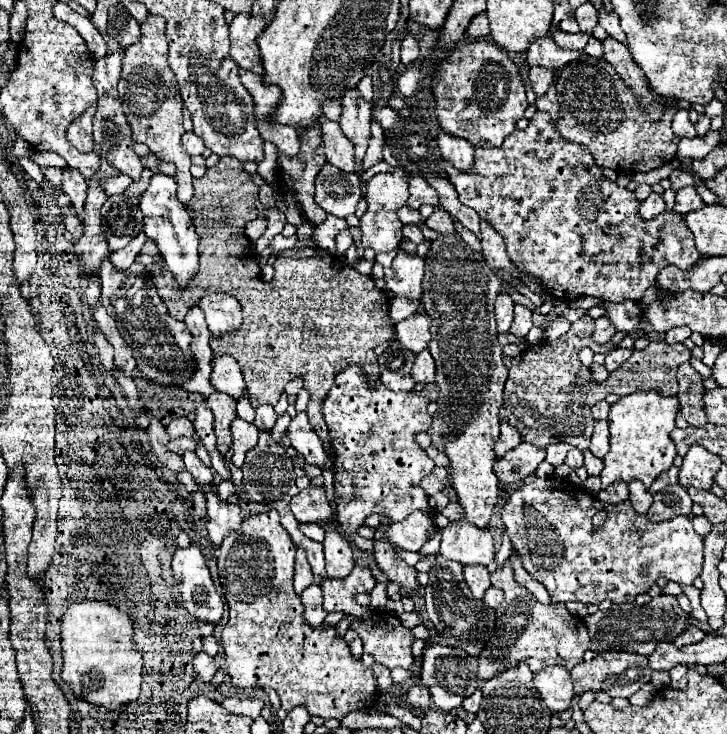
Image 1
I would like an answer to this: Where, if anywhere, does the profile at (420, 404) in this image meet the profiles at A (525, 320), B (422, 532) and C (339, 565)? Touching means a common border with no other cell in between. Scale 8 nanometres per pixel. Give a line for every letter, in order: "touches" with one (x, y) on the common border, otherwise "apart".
A: apart
B: touches (410, 513)
C: touches (342, 532)

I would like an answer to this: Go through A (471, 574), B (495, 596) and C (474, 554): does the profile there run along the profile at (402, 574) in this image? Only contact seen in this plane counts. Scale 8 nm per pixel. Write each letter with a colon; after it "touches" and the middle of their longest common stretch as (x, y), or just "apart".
A: apart
B: apart
C: apart

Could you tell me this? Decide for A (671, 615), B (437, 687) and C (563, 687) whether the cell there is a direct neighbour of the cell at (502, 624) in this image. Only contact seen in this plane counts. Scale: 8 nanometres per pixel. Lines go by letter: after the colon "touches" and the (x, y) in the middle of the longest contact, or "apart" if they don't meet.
A: touches (588, 633)
B: touches (476, 670)
C: touches (553, 665)

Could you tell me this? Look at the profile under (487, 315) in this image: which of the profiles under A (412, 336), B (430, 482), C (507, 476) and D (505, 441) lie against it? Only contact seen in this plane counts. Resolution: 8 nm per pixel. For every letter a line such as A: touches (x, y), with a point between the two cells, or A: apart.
A: touches (428, 329)
B: touches (449, 475)
C: touches (495, 474)
D: touches (496, 441)

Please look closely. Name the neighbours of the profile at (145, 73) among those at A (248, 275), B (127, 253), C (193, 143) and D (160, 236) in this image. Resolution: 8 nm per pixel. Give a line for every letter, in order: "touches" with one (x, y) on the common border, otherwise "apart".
A: touches (193, 192)
B: apart
C: touches (182, 145)
D: touches (176, 192)

